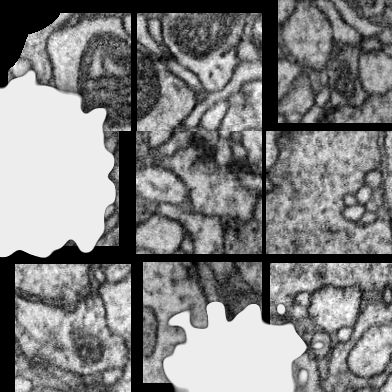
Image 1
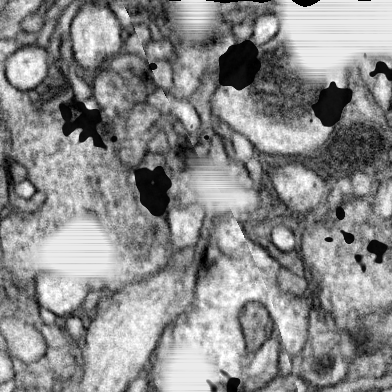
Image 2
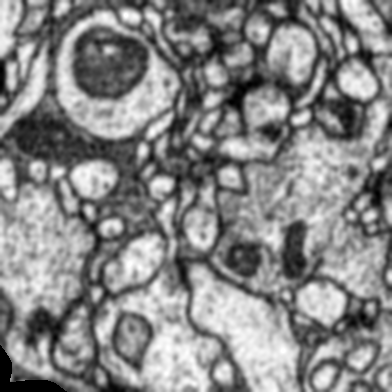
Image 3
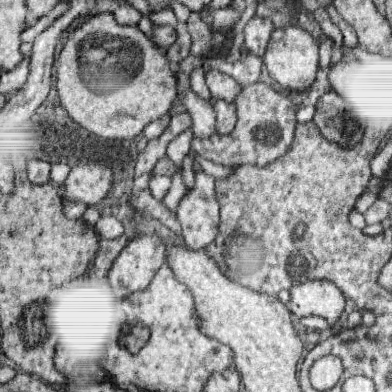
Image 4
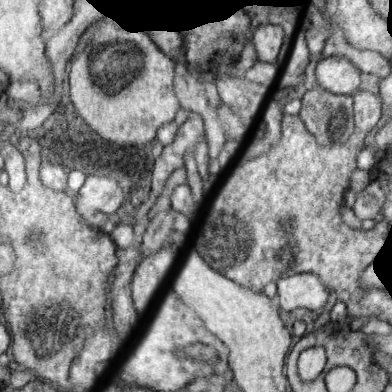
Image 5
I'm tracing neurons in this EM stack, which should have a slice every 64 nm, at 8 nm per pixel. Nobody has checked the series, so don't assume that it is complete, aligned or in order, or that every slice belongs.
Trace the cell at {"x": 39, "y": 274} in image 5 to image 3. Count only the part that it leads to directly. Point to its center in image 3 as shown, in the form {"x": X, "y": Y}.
{"x": 35, "y": 256}

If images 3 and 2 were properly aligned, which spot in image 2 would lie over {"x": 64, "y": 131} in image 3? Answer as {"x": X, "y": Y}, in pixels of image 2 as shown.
{"x": 332, "y": 144}

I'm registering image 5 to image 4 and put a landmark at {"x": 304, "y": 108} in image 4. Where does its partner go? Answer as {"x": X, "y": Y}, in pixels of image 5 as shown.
{"x": 290, "y": 101}

